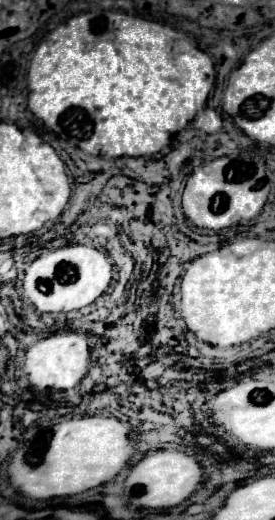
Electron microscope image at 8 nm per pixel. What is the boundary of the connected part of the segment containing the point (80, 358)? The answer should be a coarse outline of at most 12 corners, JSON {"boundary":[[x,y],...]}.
{"boundary":[[61,331],[27,349],[35,389],[71,389],[87,375],[87,333]]}

